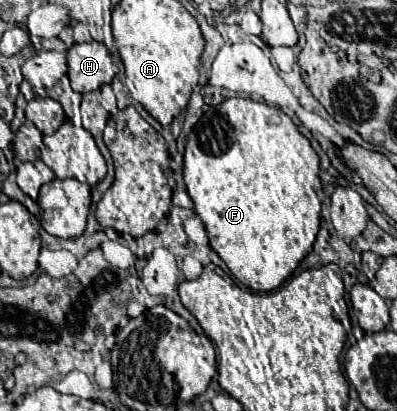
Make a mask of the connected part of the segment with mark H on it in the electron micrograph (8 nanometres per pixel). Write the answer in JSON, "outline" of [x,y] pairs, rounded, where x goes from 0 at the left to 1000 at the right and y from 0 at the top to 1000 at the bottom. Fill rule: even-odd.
{"outline":[[[189,105],[169,124],[174,192],[179,212],[194,226],[244,221],[254,207],[270,207],[295,182],[295,163],[259,105]]]}

